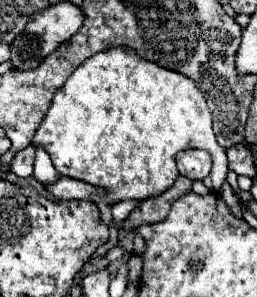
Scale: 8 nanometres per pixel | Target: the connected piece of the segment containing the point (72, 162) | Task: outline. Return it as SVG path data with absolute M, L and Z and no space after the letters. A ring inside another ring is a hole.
M115 46L89 56L69 80L59 88L51 100L51 106L33 138L37 146L43 146L51 156L55 168L69 178L89 182L107 190L105 198L97 198L97 206L105 208L121 200L145 200L167 190L179 176L175 166L175 154L183 148L203 148L209 150L212 158L210 174L203 179L205 186L218 192L228 171L225 150L217 144L211 114L205 96L195 86L195 82L179 72L167 70L155 62L147 62L129 46Z

